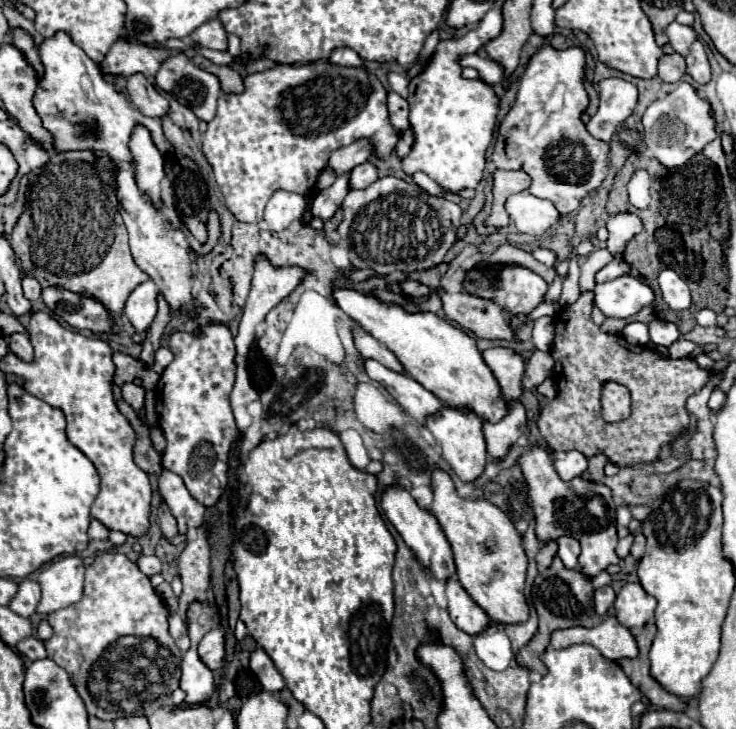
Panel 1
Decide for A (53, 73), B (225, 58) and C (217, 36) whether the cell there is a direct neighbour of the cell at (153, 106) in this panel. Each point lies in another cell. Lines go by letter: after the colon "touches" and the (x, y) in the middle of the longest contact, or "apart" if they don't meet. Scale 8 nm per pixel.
A: touches (137, 108)
B: apart
C: apart

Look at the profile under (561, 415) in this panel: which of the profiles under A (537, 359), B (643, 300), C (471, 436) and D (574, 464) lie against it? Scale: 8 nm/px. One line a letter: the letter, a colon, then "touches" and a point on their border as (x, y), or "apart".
A: touches (553, 362)
B: touches (594, 297)
C: apart
D: touches (572, 450)

